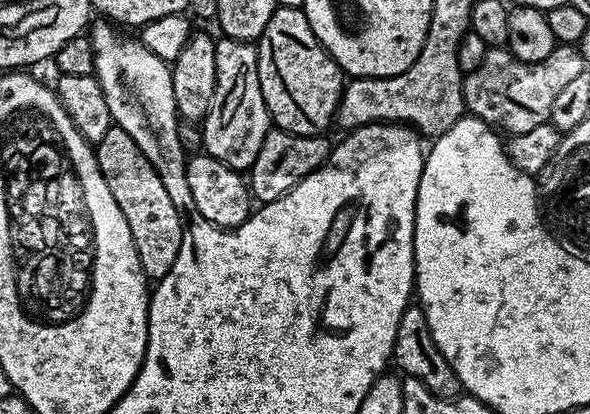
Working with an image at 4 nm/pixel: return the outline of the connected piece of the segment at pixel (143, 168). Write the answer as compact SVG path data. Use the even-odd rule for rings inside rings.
M112 126L108 134L100 138L96 155L104 182L108 182L112 198L116 198L116 206L124 210L128 230L132 230L132 242L136 242L142 272L151 281L162 280L164 274L172 270L172 262L176 262L176 250L180 250L184 225L176 206L172 206L172 198L168 198L168 190L164 190L164 182L160 182L160 174L156 174L156 170L152 170L152 162L140 154L140 146L136 146L128 133L117 126Z

